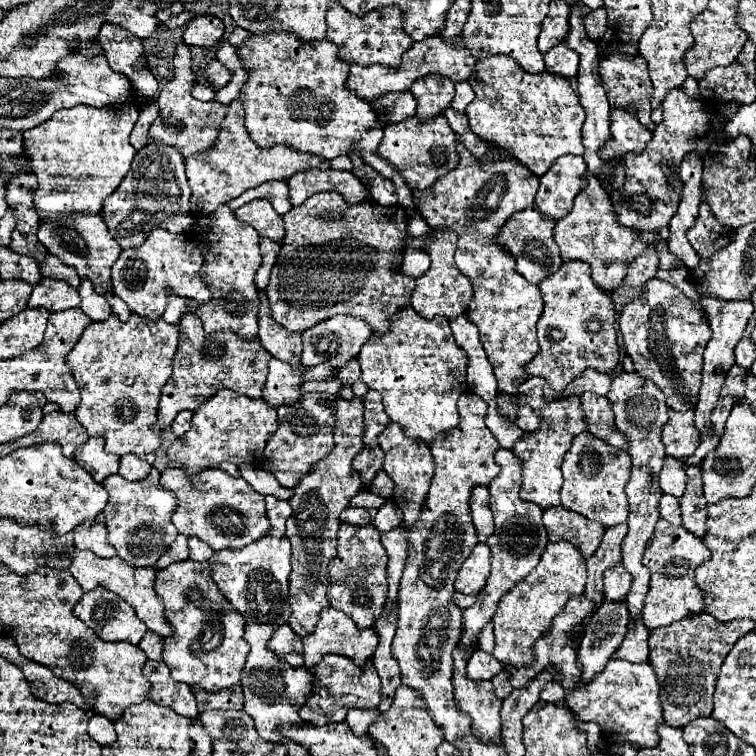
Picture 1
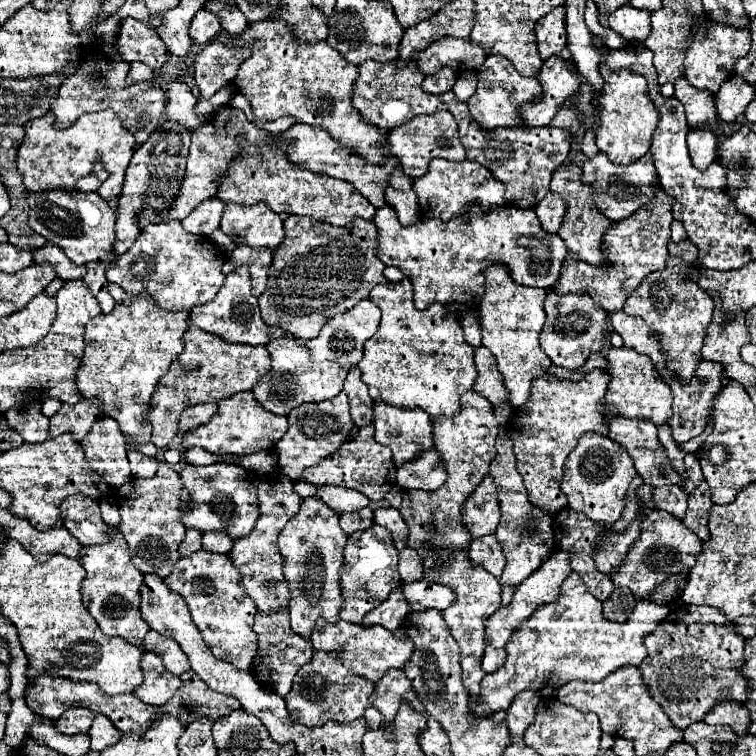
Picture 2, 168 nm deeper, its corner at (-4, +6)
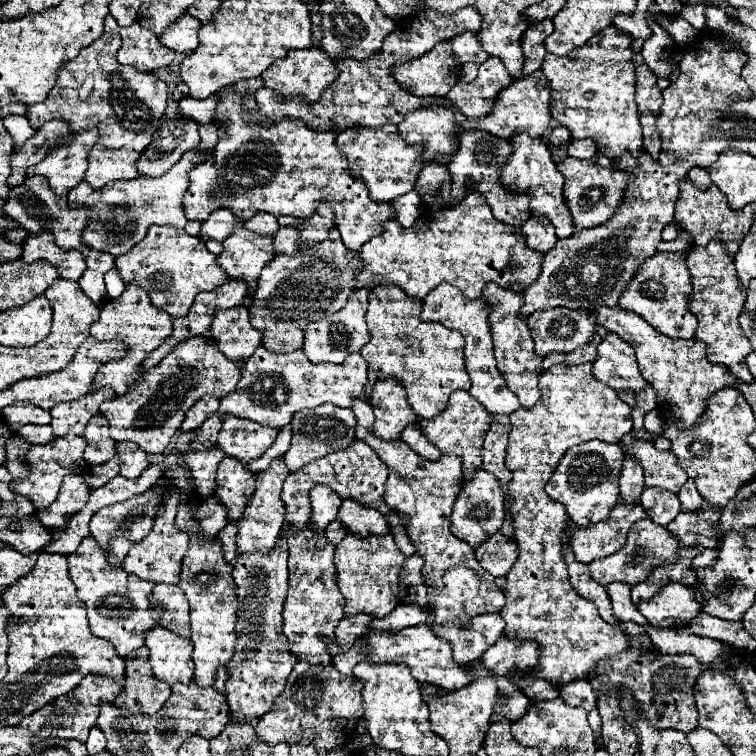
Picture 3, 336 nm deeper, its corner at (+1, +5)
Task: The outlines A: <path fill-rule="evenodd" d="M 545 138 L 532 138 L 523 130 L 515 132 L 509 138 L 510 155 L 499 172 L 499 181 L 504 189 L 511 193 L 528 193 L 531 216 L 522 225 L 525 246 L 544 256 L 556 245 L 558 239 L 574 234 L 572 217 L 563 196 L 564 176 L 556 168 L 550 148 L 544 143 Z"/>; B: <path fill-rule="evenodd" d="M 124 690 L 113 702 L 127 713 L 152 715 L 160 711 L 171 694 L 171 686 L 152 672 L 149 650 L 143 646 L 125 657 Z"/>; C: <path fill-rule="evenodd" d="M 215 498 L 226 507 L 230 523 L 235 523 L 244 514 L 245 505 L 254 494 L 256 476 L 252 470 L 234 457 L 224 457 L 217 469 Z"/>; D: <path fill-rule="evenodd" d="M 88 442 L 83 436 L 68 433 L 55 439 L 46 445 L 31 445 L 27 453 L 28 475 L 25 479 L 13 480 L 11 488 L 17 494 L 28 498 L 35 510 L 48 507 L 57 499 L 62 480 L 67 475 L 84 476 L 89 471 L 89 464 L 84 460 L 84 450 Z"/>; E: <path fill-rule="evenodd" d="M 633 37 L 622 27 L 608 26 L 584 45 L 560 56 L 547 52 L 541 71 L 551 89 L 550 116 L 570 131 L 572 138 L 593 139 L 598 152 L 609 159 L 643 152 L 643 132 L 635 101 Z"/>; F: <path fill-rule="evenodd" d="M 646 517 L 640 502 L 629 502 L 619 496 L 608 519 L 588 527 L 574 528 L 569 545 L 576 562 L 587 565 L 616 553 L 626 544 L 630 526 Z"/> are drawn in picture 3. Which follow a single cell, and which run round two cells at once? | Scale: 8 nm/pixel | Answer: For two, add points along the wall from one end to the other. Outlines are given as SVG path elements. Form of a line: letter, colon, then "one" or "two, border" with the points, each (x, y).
A: two, border (531, 216), (537, 218), (544, 217), (552, 225), (555, 234), (559, 238)
B: one
C: one
D: one
E: one
F: one

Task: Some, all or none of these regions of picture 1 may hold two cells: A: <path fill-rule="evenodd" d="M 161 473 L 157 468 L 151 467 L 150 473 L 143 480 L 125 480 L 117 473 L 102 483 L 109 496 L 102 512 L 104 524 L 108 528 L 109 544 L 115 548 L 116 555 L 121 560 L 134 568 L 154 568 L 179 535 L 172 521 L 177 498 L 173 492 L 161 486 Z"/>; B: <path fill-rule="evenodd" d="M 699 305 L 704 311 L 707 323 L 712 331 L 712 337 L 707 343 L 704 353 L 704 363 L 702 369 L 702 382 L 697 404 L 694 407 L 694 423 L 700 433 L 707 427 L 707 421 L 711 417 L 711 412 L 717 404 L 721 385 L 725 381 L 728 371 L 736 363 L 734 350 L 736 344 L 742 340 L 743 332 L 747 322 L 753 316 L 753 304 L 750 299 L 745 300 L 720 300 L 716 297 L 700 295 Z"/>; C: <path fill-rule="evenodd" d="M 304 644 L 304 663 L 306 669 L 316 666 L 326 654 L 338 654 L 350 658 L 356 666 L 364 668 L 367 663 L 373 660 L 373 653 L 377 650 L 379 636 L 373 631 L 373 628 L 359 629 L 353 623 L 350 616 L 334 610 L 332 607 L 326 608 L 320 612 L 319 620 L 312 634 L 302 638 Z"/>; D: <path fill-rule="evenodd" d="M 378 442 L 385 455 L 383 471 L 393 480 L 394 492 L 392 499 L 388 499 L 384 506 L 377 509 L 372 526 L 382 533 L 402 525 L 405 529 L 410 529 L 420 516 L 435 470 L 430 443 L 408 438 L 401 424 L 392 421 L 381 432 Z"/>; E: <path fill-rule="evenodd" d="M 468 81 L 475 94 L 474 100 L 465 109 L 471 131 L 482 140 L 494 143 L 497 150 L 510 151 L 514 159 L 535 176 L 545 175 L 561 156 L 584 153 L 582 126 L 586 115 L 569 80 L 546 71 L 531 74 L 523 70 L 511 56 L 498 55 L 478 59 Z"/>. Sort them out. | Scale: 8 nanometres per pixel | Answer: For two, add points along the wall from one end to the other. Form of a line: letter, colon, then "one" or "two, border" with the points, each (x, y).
A: one
B: one
C: one
D: two, border (392, 499), (402, 512), (404, 524)
E: one

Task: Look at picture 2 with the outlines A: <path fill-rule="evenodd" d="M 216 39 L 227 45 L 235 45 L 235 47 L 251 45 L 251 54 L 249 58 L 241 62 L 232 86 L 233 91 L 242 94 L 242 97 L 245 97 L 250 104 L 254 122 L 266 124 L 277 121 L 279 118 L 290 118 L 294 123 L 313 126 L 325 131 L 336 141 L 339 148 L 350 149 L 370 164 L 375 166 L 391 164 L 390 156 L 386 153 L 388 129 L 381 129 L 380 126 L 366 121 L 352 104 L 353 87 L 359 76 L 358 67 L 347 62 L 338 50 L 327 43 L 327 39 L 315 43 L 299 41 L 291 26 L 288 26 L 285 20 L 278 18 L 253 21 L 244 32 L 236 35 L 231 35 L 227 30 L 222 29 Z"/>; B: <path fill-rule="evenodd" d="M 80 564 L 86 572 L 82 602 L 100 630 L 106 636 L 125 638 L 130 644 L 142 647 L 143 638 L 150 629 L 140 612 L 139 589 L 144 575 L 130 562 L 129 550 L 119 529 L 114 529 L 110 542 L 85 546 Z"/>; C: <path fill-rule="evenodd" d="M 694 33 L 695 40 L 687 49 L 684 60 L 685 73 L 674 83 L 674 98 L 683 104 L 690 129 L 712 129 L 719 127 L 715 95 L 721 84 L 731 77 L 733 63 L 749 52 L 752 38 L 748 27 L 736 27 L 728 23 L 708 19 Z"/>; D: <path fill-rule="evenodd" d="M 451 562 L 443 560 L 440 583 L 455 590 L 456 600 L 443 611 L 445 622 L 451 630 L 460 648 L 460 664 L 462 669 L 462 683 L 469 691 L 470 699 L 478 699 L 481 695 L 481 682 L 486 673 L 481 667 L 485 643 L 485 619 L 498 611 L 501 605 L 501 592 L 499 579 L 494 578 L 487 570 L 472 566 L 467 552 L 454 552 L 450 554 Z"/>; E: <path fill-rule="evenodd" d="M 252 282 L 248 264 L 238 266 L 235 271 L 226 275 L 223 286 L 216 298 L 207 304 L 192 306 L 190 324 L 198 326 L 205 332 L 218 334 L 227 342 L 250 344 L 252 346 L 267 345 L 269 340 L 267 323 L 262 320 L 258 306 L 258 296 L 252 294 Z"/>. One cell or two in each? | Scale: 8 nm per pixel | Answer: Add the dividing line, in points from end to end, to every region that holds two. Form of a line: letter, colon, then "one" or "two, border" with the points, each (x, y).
A: one
B: one
C: two, border (684, 74), (685, 79), (690, 84), (710, 91), (714, 95)
D: one
E: one

